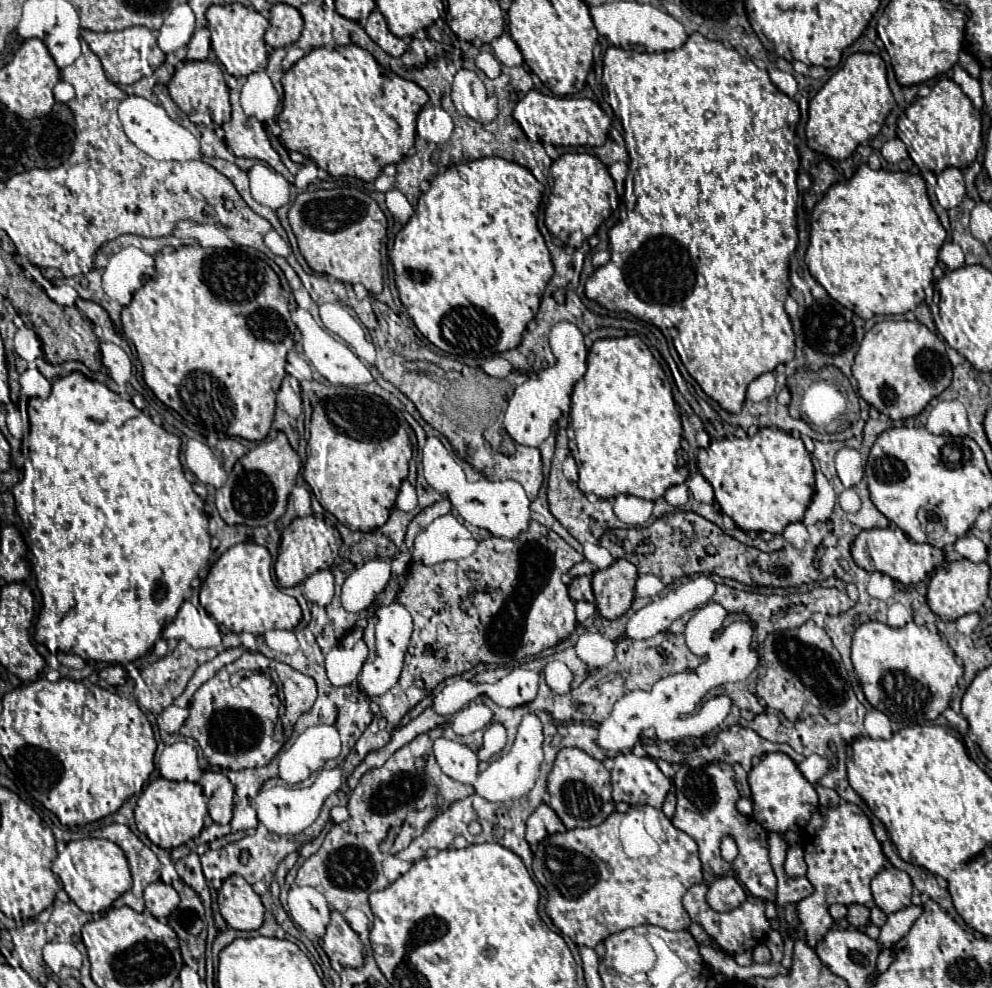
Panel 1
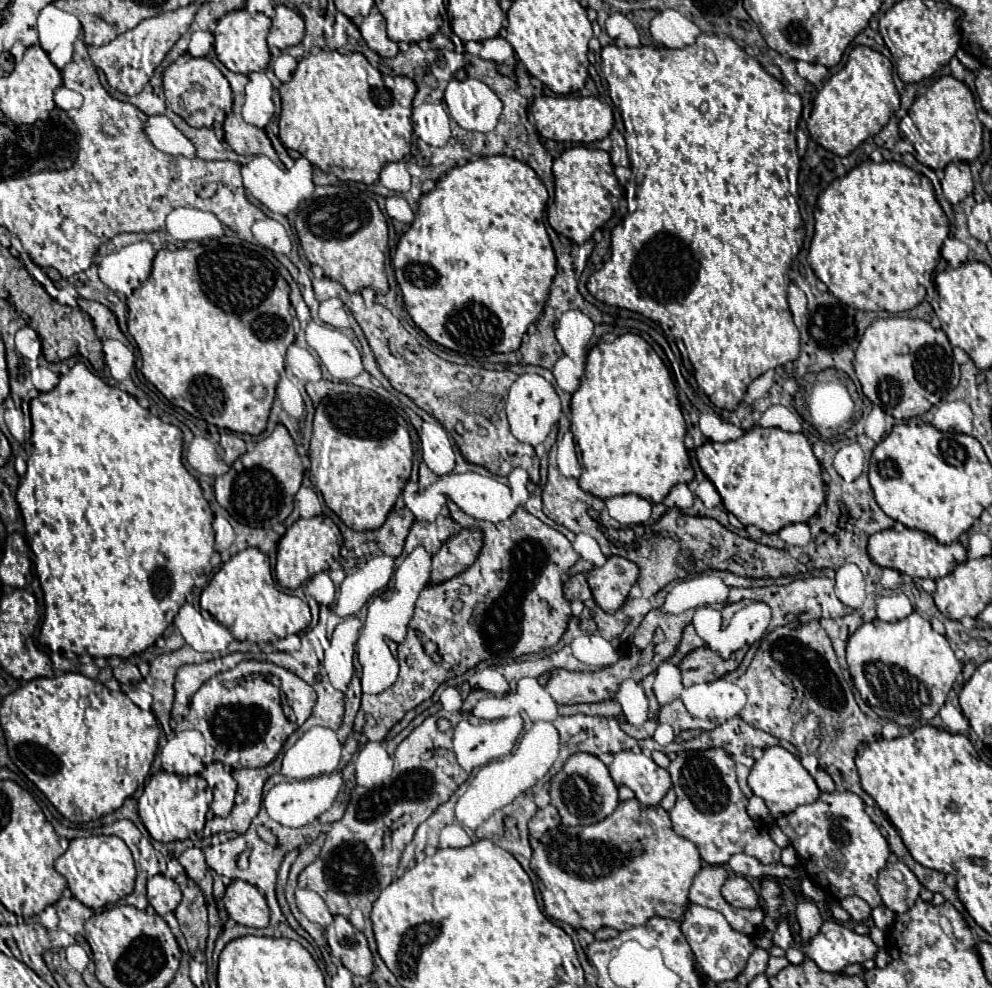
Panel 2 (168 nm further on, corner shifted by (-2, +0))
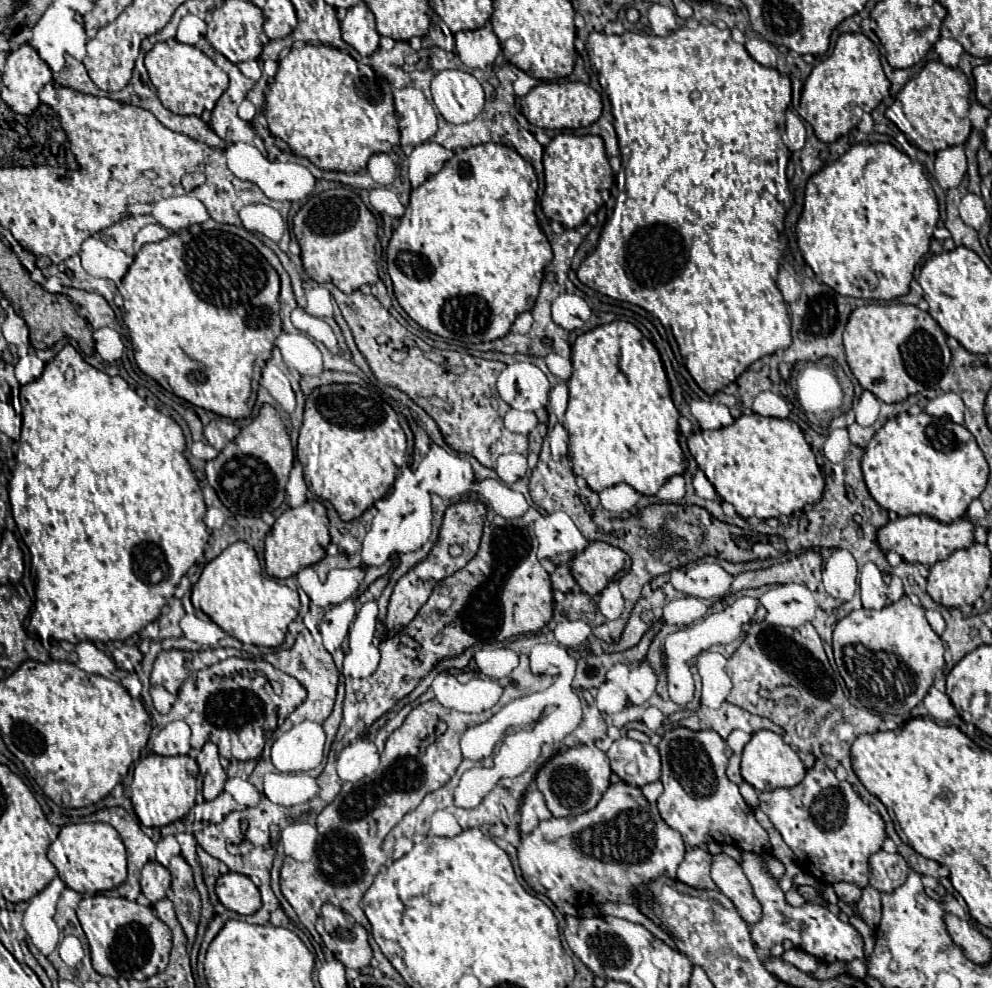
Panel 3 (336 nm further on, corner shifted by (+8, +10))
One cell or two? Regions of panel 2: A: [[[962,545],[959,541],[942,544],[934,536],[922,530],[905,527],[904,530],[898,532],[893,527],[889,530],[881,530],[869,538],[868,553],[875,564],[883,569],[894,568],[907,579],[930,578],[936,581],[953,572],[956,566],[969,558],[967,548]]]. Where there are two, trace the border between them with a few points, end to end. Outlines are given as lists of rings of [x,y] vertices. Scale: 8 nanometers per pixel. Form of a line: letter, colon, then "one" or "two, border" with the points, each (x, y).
A: one

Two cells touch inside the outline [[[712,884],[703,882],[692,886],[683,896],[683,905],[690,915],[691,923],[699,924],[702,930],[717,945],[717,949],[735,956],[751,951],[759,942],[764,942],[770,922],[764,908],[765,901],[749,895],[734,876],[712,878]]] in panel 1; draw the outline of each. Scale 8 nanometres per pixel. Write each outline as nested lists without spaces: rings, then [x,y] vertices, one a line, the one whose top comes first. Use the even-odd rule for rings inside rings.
[[[724,875],[712,878],[712,884],[708,882],[706,903],[715,912],[728,912],[734,910],[747,898],[747,891],[734,876]]]
[[[706,882],[692,886],[683,896],[683,905],[690,915],[691,923],[699,924],[707,936],[712,938],[712,941],[717,945],[717,949],[730,954],[730,956],[735,956],[735,954],[751,951],[759,942],[764,942],[770,929],[770,922],[766,918],[768,913],[764,910],[766,904],[762,898],[756,898],[748,894],[746,900],[740,906],[734,908],[734,910],[721,913],[715,912],[706,903],[706,892]]]

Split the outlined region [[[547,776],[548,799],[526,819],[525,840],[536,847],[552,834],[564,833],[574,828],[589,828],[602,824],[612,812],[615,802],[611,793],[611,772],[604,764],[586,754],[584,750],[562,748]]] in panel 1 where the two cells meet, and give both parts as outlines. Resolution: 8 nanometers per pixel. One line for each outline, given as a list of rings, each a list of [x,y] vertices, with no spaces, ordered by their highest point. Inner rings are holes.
[[[562,748],[558,751],[549,773],[547,802],[567,830],[598,826],[615,812],[611,793],[611,772],[604,768],[601,761],[586,754],[584,750]]]
[[[546,801],[540,804],[526,819],[525,840],[528,841],[528,845],[536,847],[544,838],[550,837],[552,834],[564,833],[566,829]]]

